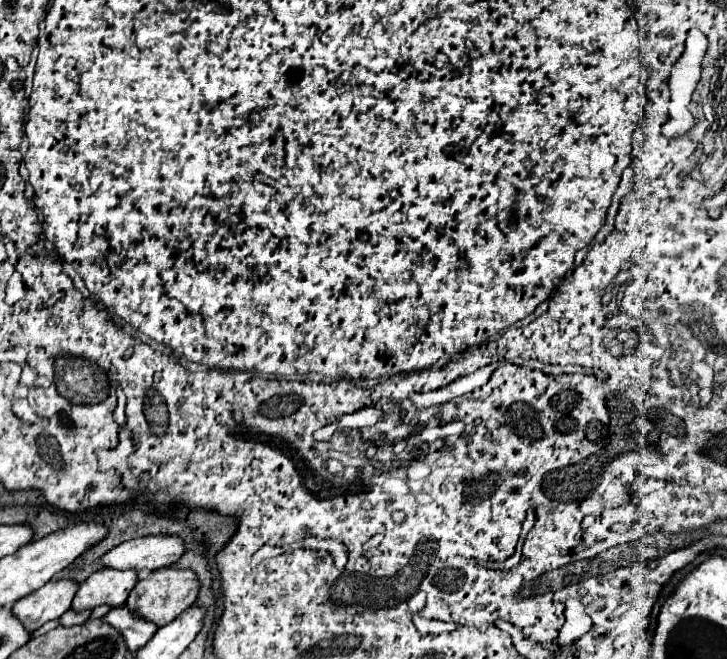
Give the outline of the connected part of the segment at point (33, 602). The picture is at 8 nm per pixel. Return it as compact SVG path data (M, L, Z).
M71 578L49 580L49 584L37 588L37 592L23 596L13 606L13 616L19 618L27 630L37 630L45 622L57 620L71 608L77 588L79 582Z

